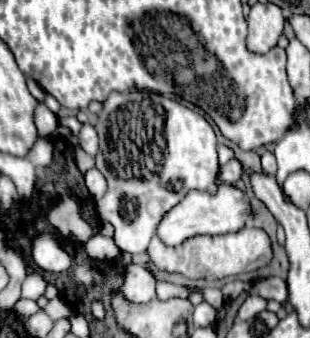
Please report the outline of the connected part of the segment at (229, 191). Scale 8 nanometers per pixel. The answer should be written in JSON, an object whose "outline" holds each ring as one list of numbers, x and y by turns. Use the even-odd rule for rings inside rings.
{"outline":[[220,177,216,179,216,187,218,187,216,193,190,191,174,209,170,209,166,213,166,217,162,219,162,223,158,227,158,237,166,245,178,245,190,237,196,237,196,235,234,233,234,231,240,231,242,227,246,227,254,219,252,203,250,203,246,191,242,191,236,185,222,183]]}

